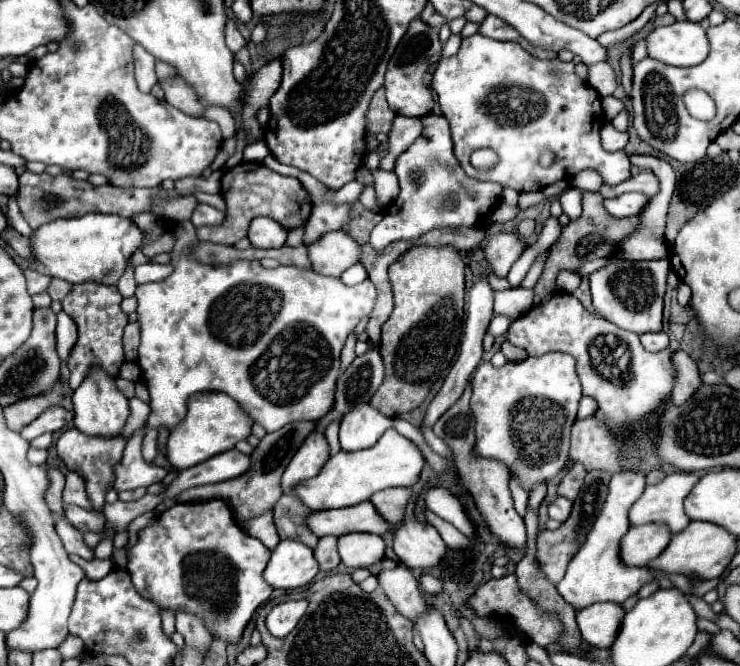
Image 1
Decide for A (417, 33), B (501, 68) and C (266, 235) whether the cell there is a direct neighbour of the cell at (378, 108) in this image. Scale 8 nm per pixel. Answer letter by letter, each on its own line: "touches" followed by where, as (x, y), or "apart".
A: touches (387, 101)
B: apart
C: apart

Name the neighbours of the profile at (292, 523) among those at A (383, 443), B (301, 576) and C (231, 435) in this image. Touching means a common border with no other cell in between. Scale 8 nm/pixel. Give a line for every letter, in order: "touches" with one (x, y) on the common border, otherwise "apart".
A: touches (299, 500)
B: touches (298, 541)
C: apart

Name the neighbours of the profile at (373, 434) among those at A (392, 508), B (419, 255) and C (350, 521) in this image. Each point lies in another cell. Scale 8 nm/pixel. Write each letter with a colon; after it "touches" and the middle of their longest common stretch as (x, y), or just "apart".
A: apart
B: touches (379, 411)
C: apart

